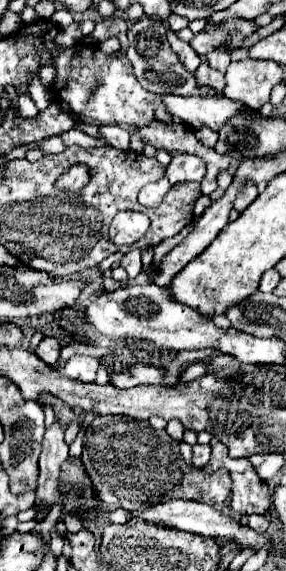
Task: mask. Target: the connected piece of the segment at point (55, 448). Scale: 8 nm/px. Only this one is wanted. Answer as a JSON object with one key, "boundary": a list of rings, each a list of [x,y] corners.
{"boundary":[[[55,417],[53,425],[47,427],[43,437],[43,451],[39,457],[39,481],[37,481],[37,501],[47,501],[49,505],[57,503],[61,499],[59,489],[59,473],[61,463],[69,455],[69,447],[65,443],[65,431],[67,427],[59,423]]]}

